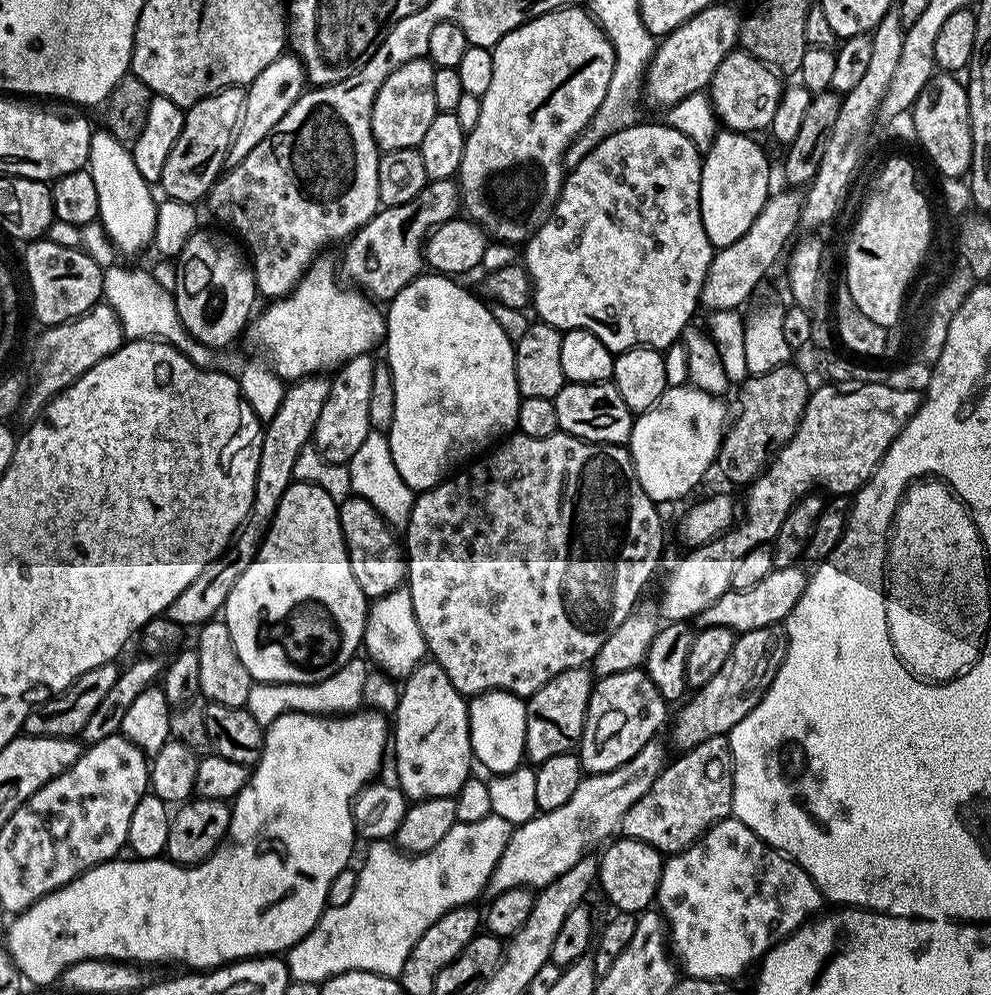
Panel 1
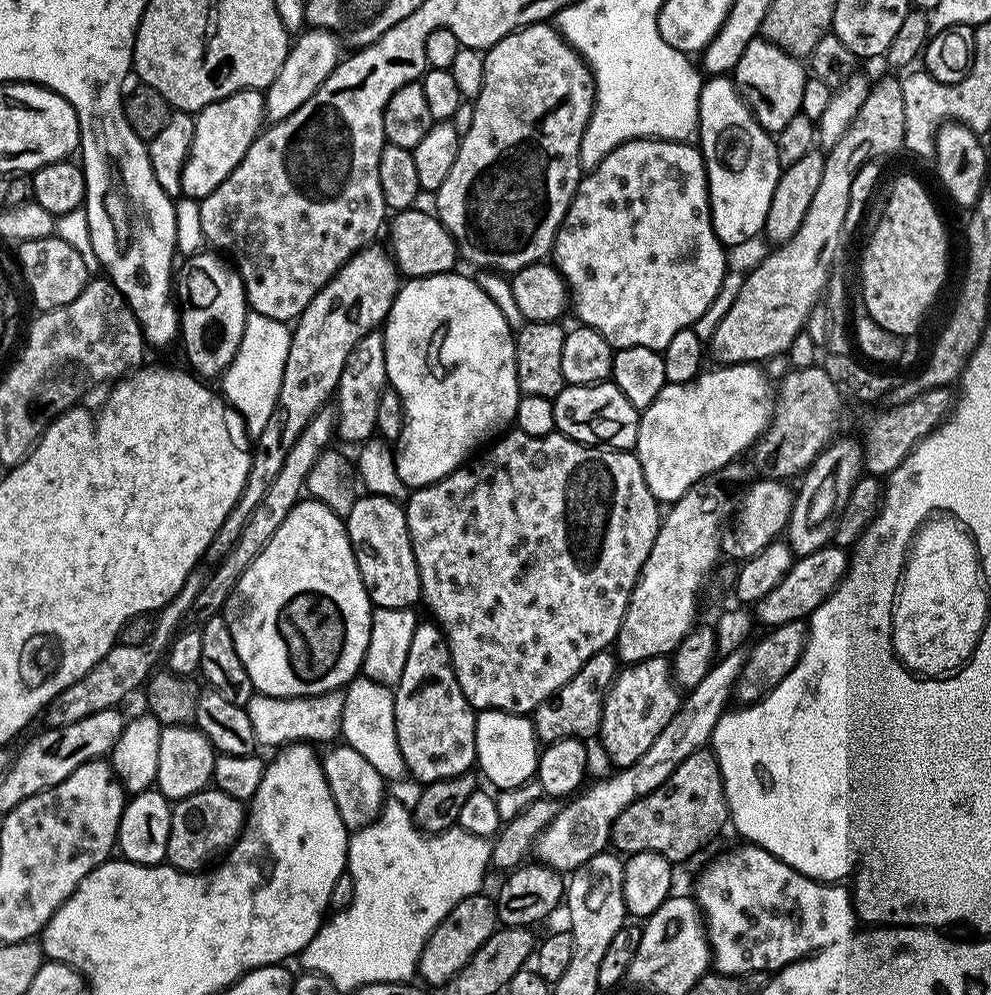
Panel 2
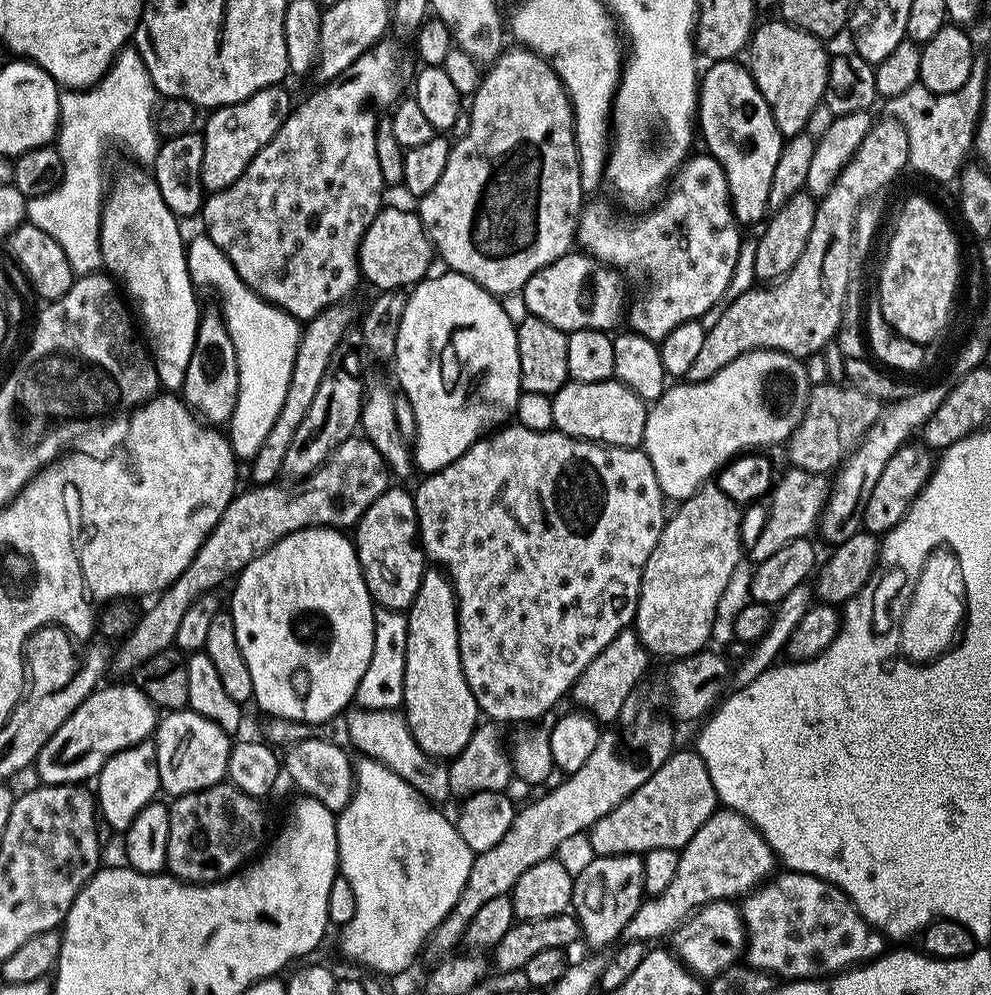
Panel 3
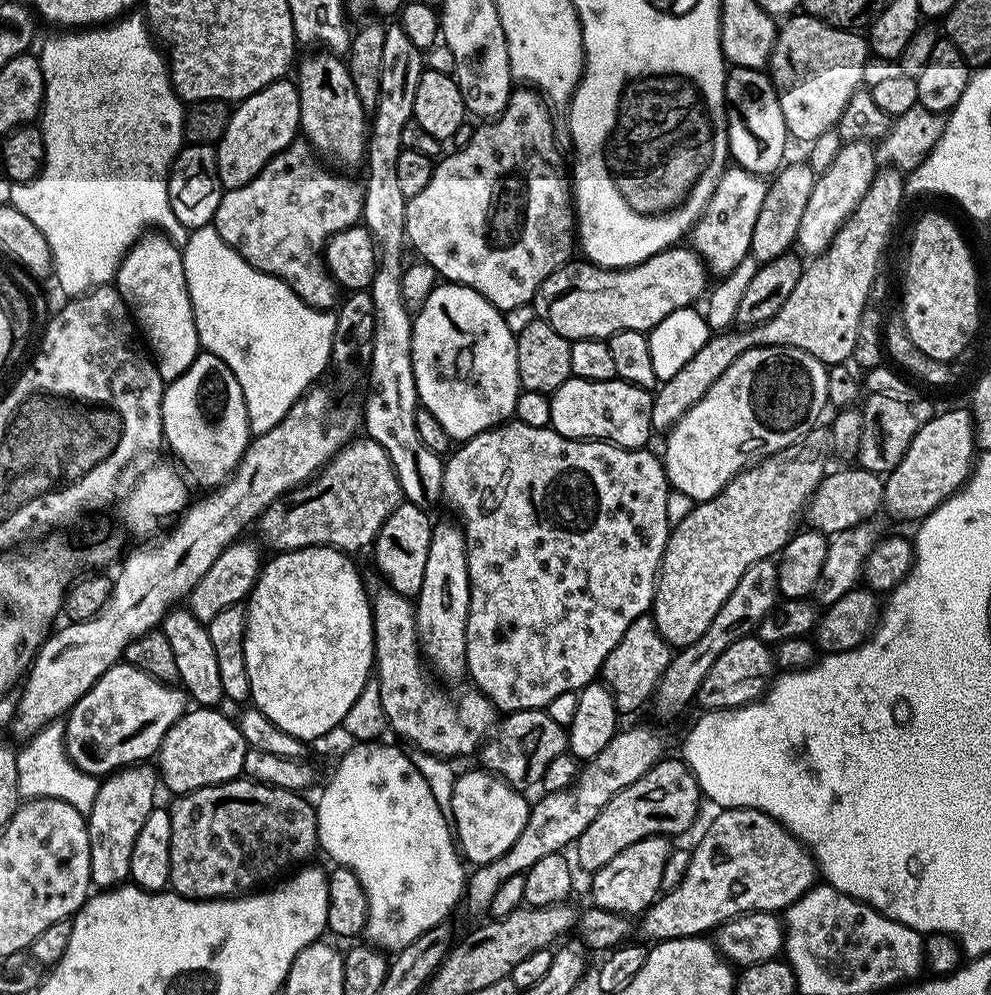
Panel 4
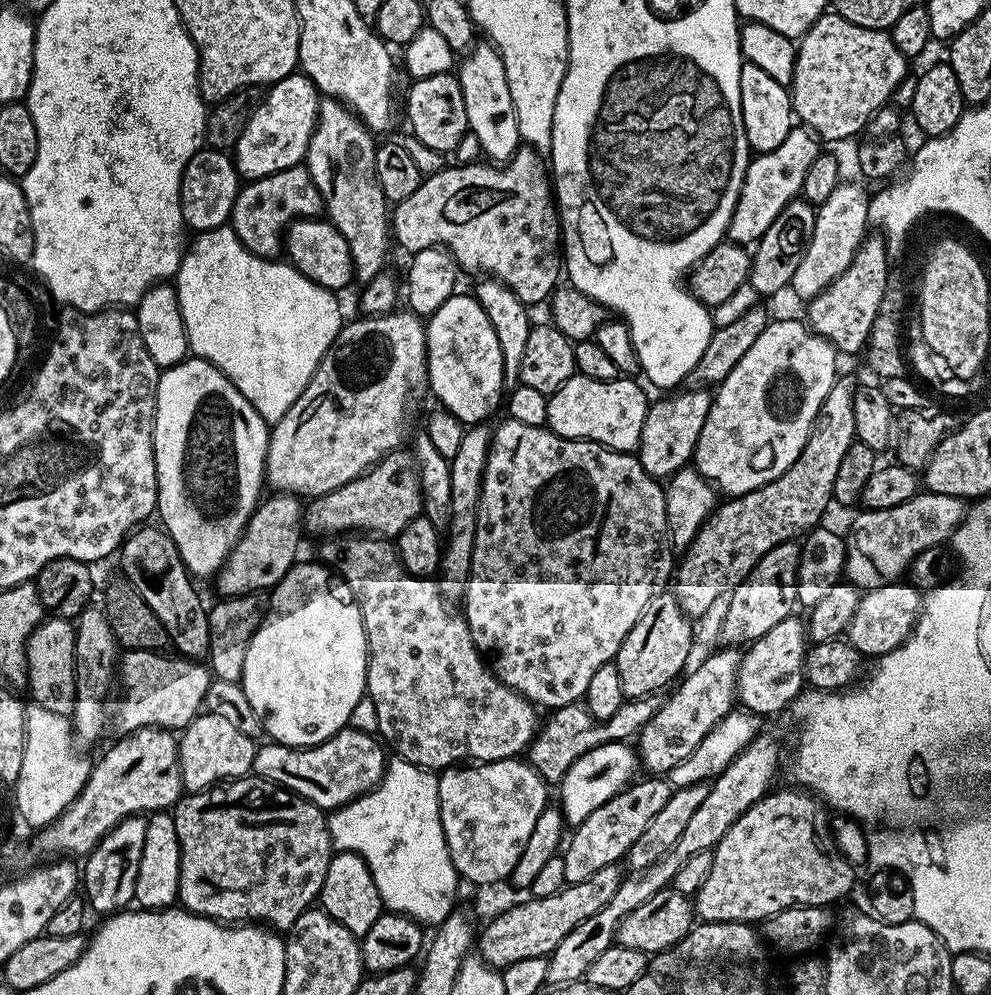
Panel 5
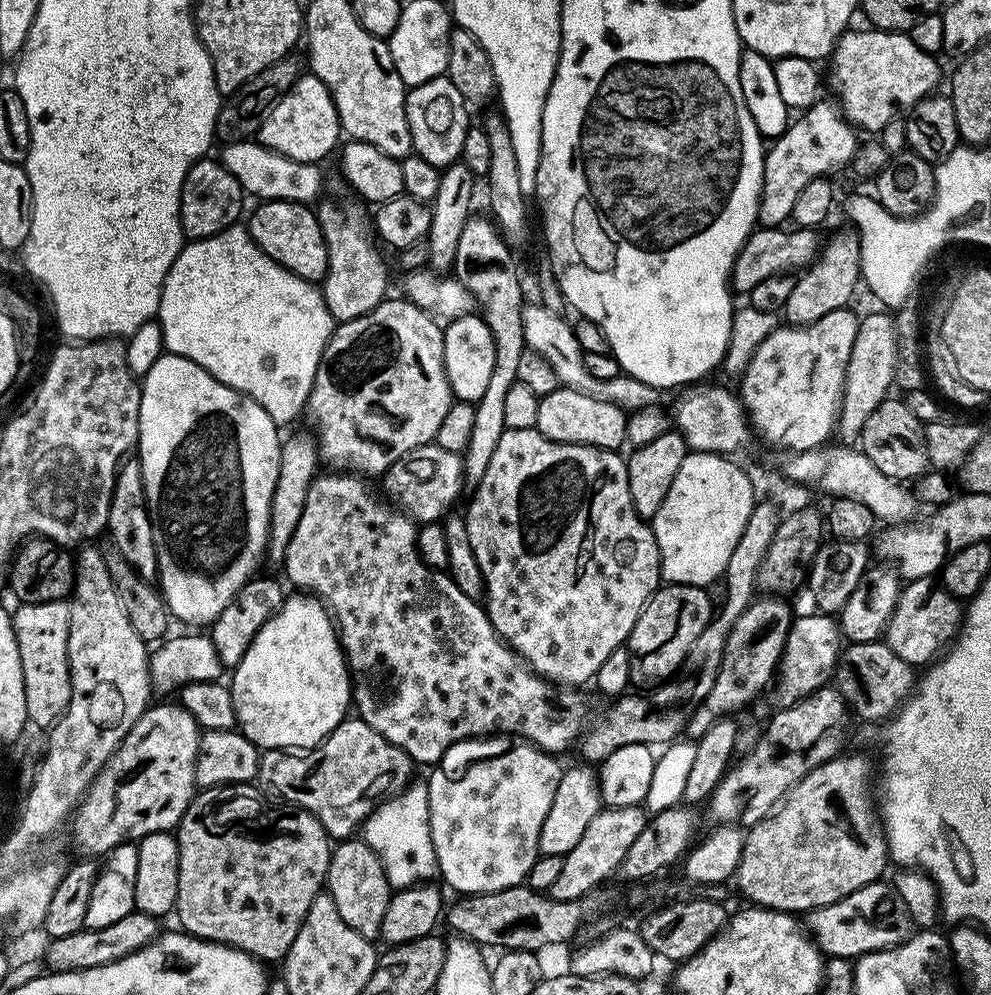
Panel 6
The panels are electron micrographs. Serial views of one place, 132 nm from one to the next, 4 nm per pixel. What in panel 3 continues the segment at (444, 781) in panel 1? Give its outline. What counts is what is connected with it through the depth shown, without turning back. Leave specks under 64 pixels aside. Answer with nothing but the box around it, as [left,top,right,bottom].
[402,567,482,756]

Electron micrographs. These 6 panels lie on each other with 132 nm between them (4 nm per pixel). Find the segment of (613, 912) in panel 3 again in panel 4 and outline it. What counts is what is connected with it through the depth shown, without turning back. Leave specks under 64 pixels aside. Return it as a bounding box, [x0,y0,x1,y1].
[591,836,673,918]

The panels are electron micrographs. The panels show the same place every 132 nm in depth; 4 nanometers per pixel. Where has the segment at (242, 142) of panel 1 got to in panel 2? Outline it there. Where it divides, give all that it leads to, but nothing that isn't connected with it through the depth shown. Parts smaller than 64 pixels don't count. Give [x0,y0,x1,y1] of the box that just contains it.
[264,27,342,122]

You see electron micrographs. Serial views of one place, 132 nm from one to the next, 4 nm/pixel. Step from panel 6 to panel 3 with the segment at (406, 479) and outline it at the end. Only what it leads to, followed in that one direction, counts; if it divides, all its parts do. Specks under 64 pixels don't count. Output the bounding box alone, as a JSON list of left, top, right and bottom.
[110,438,390,673]

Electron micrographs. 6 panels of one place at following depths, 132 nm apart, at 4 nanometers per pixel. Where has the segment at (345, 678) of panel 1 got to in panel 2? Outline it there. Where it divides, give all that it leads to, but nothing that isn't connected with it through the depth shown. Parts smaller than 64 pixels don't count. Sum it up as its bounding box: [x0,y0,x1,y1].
[245,689,344,748]

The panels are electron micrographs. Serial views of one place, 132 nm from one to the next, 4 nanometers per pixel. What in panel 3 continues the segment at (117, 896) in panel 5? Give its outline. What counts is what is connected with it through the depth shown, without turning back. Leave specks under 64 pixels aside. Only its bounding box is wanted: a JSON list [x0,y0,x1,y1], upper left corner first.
[94,739,161,834]

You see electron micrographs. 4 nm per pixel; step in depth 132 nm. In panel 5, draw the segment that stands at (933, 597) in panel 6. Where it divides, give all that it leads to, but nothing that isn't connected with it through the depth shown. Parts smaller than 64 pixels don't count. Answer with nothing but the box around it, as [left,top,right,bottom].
[846,582,922,658]

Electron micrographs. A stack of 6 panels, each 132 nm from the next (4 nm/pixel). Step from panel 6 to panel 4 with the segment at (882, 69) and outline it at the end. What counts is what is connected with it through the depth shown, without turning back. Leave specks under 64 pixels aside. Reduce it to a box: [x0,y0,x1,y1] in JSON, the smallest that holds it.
[766,14,868,142]

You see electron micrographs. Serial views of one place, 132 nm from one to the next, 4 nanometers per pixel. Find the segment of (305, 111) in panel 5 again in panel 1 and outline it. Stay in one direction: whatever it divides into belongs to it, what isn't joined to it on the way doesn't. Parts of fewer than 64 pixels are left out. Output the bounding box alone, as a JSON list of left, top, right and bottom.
[159,86,245,205]

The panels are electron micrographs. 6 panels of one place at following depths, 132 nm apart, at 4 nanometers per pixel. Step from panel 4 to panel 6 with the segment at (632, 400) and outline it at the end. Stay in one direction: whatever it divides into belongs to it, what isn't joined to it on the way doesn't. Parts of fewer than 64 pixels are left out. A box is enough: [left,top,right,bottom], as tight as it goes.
[535,386,627,450]

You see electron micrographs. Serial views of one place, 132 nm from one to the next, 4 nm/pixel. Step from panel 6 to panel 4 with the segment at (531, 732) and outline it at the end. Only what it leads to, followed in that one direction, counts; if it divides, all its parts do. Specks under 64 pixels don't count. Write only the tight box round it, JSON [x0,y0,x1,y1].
[370,587,498,758]

